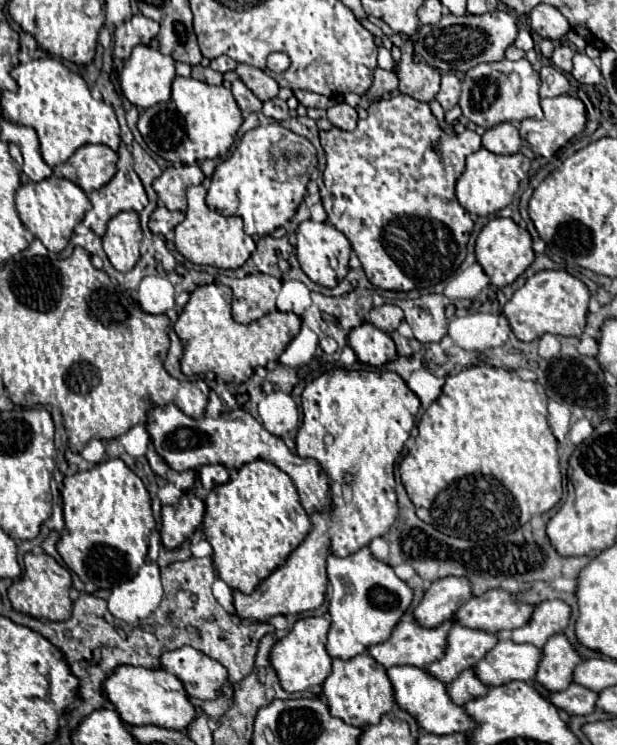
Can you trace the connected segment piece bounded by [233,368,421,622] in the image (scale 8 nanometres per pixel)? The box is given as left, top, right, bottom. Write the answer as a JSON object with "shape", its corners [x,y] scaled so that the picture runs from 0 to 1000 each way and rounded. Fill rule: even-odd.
{"shape":[[[549,494],[540,499],[527,499],[517,507],[511,507],[488,532],[488,548],[491,548],[491,566],[481,580],[478,596],[481,609],[488,615],[511,615],[527,636],[533,639],[533,658],[540,666],[540,687],[536,690],[507,690],[507,711],[498,717],[498,722],[488,728],[481,738],[472,741],[465,754],[449,762],[433,779],[420,784],[420,789],[410,797],[394,797],[387,792],[378,795],[378,813],[381,824],[391,832],[404,835],[429,835],[449,824],[488,824],[498,819],[511,819],[527,805],[527,787],[530,787],[530,746],[533,738],[543,738],[546,746],[566,746],[598,730],[605,722],[621,719],[634,703],[643,695],[643,666],[640,666],[640,620],[666,585],[673,556],[679,553],[679,534],[676,529],[660,518],[660,513],[634,499],[634,497],[562,497]]]}

